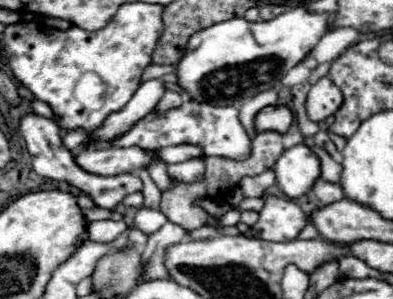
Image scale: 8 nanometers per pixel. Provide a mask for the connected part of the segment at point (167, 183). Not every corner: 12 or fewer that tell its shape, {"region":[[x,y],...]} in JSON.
{"region":[[155,161],[149,175],[161,191],[173,187],[167,165]]}

